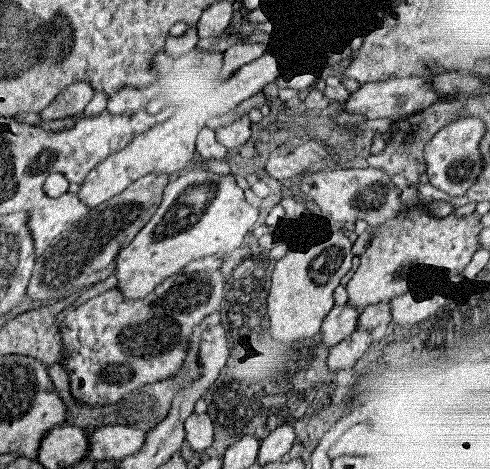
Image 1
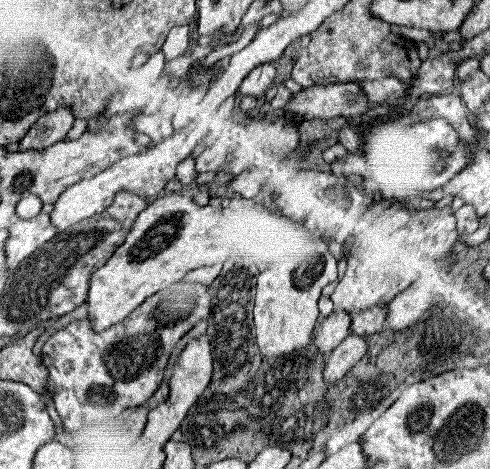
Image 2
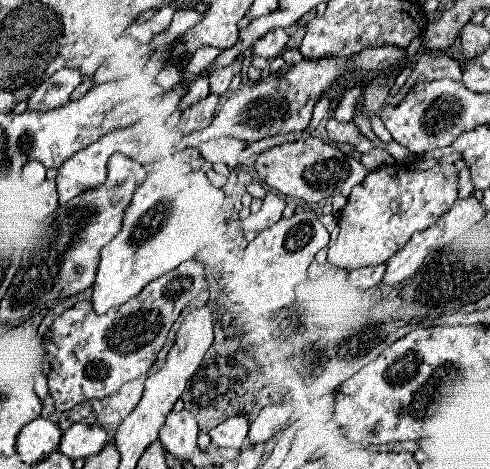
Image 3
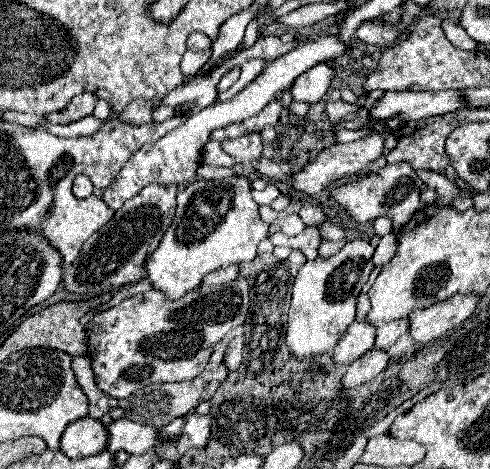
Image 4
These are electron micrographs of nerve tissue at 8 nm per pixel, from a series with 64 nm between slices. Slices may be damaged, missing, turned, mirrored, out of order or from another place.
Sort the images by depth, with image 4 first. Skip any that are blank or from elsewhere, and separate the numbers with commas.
4, 1, 2, 3

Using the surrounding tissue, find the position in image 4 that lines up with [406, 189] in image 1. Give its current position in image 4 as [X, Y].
[426, 183]

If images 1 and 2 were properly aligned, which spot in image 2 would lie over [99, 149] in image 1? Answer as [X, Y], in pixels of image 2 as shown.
[76, 174]

